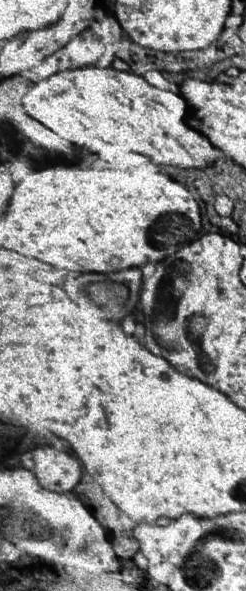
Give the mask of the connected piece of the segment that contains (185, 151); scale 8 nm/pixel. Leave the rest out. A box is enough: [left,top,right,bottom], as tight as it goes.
[23,65,223,169]

